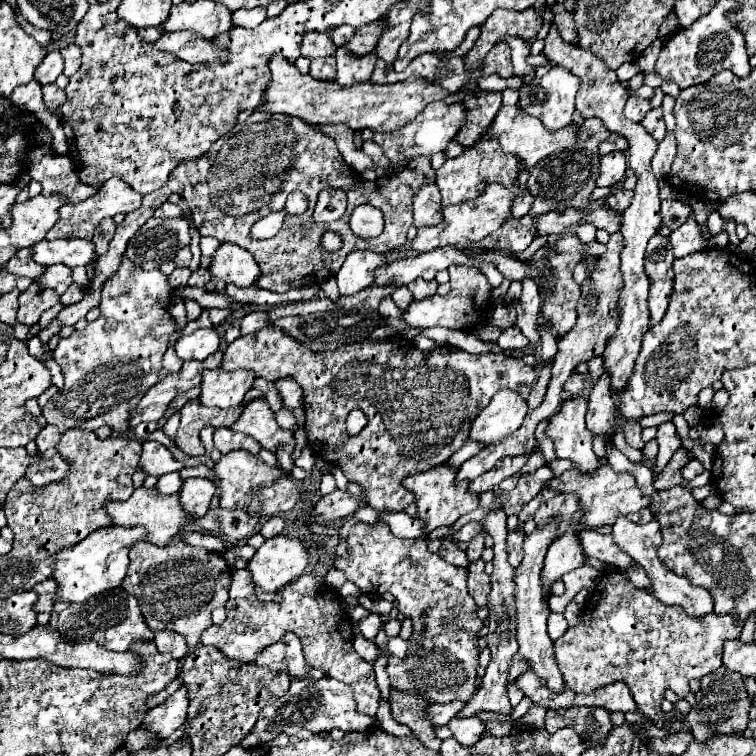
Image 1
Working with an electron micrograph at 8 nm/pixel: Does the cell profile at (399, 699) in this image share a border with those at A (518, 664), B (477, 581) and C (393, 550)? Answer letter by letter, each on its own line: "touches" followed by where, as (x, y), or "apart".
A: apart
B: apart
C: touches (411, 694)

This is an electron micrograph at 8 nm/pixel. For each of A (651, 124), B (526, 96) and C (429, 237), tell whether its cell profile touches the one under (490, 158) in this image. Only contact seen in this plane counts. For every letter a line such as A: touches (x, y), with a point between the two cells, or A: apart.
A: apart
B: apart
C: touches (481, 193)

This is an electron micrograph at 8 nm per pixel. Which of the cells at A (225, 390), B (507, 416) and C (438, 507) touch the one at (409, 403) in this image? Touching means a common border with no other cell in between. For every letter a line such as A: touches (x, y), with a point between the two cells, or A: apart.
A: touches (239, 369)
B: touches (485, 406)
C: touches (413, 475)

